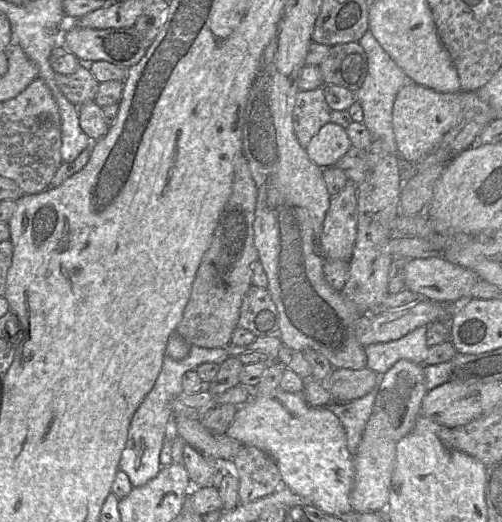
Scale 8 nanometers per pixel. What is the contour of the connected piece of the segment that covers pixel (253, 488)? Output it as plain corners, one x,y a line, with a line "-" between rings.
242,446
234,459
239,480
239,504
245,505
271,495
283,485
276,462
254,446

